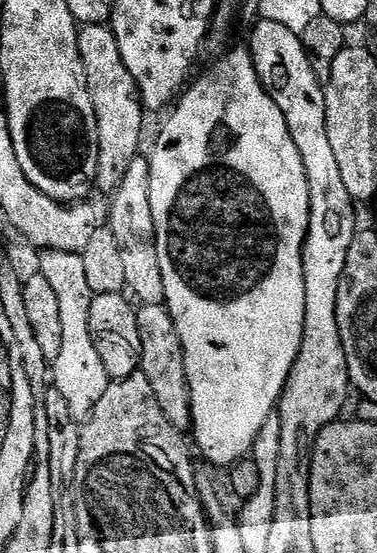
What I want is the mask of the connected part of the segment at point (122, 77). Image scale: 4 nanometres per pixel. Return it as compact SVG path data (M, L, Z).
M87 24L79 32L79 51L83 57L83 63L87 66L87 87L93 100L93 111L96 113L97 128L100 132L99 144L99 170L97 186L98 189L114 192L125 180L133 160L140 157L139 145L143 142L143 115L145 109L140 101L139 86L125 66L122 59L121 49L115 39L112 27L107 24Z

